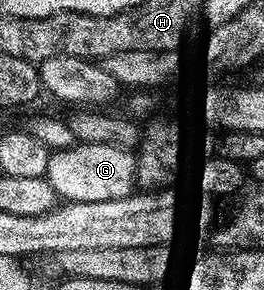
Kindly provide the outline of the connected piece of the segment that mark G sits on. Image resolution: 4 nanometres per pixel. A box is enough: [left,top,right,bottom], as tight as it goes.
[46,144,137,203]

